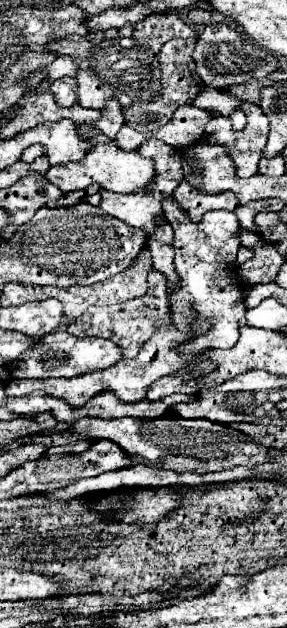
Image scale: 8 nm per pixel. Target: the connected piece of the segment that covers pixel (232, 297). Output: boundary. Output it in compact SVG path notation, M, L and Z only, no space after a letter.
M168 199L162 203L166 221L174 227L174 265L180 275L180 289L172 293L172 315L178 329L184 333L190 329L196 317L214 319L214 327L200 337L194 337L184 345L188 351L204 349L230 349L238 341L238 321L244 317L246 307L240 301L240 289L236 289L236 253L240 239L236 231L240 229L238 219L230 211L208 211L202 215L200 223L192 223L186 211L174 201Z

